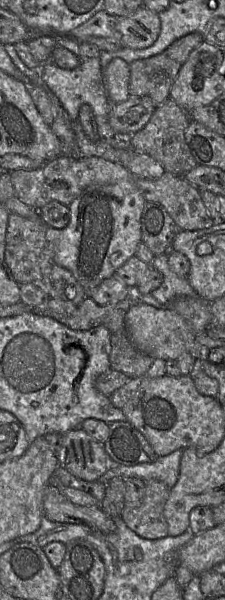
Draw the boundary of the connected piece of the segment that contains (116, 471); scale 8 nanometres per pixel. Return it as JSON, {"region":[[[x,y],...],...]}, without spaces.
{"region":[[[178,449],[166,456],[158,456],[154,461],[131,466],[110,464],[108,470],[101,476],[100,482],[108,484],[113,478],[137,477],[144,481],[159,480],[172,488],[179,477],[180,461],[184,449]]]}

